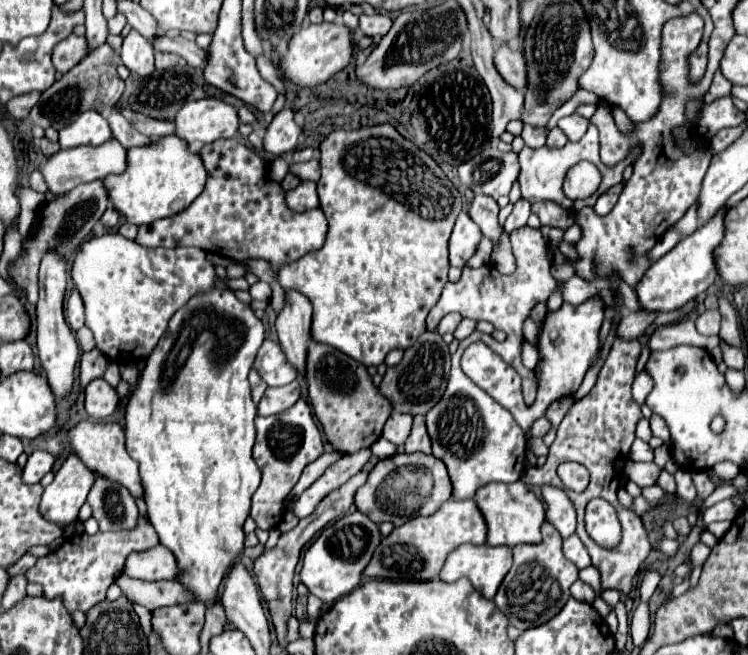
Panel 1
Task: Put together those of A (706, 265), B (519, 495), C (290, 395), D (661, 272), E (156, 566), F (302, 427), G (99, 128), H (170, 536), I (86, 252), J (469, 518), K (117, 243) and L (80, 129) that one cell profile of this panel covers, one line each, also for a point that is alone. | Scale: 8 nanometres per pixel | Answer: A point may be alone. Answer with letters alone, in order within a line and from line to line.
A D
B
C
E
F
G L
H
I K
J

